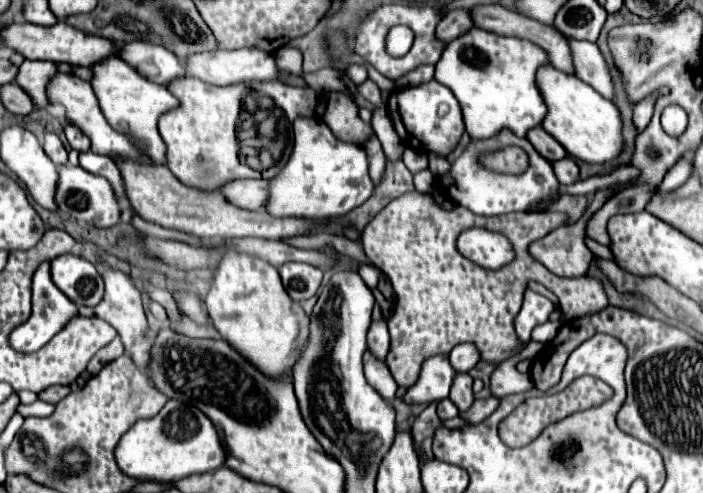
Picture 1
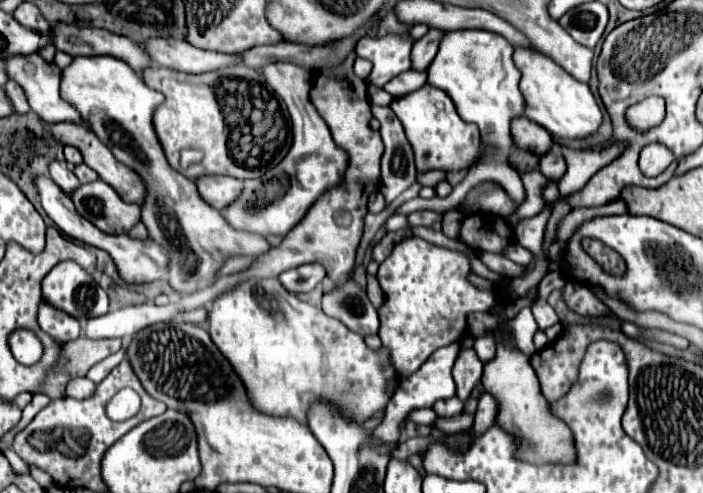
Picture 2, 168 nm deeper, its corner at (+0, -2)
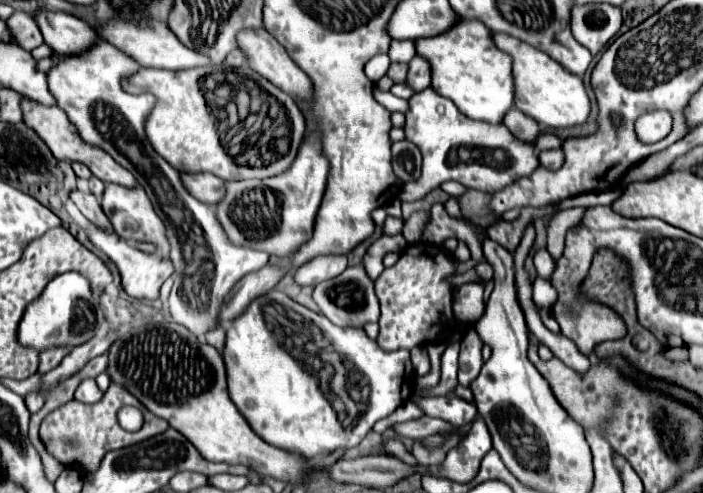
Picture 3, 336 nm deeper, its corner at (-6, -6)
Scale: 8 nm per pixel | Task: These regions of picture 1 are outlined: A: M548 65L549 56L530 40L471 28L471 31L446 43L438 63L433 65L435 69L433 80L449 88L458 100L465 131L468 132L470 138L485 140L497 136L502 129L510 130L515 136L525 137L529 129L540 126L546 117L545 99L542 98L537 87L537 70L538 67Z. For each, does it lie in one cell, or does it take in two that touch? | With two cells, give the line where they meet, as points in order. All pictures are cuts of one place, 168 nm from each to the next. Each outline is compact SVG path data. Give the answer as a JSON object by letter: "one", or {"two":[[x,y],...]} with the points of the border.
{"A":"one"}

